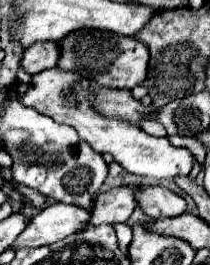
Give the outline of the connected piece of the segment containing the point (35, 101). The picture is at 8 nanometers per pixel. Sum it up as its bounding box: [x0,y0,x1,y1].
[16,68,194,180]

